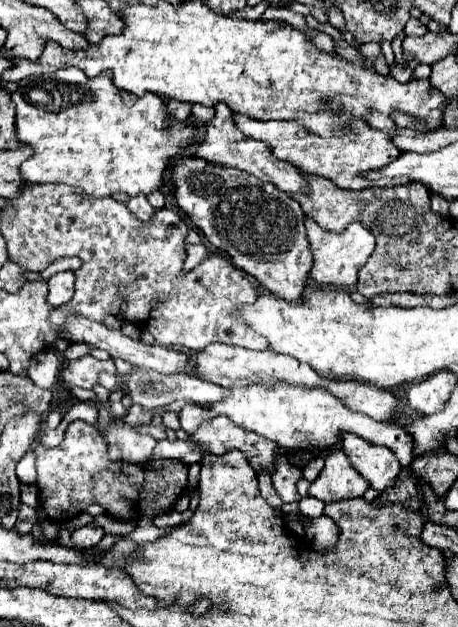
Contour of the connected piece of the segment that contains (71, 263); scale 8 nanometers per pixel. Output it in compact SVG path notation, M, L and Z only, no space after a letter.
M77 257L72 258L63 258L60 261L56 261L56 263L52 263L48 269L44 269L40 275L44 277L44 279L48 279L48 277L52 277L54 273L58 273L58 271L66 271L66 270L77 270L82 265L82 262Z

